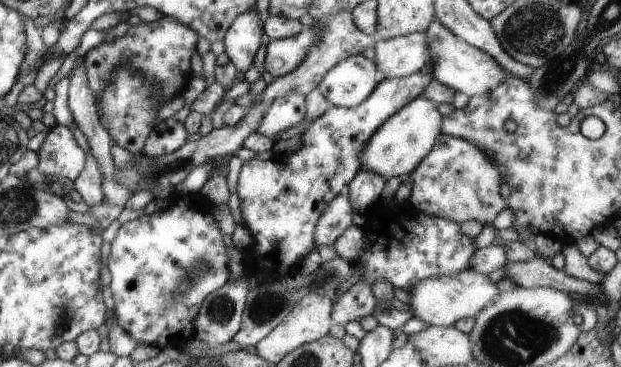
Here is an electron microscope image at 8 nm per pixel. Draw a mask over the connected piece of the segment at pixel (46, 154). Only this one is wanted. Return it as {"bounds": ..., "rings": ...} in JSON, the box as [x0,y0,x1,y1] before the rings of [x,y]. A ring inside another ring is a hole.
{"bounds":[36,123,86,182],"rings":[[[58,123],[47,134],[36,153],[39,155],[37,168],[40,173],[73,182],[86,163],[86,152],[76,142],[72,130]]]}

